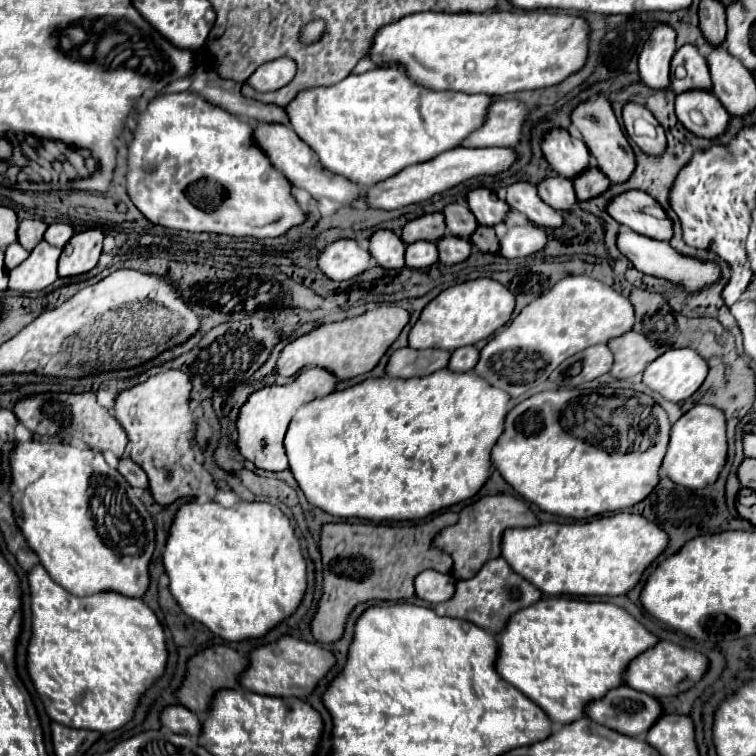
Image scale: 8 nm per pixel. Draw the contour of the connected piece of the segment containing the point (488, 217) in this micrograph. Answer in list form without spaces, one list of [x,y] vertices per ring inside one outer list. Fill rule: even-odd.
[[[477,187],[467,195],[467,203],[469,209],[473,211],[473,215],[477,217],[479,225],[497,225],[503,221],[505,213],[509,211],[507,203],[501,201],[491,189],[485,187]]]

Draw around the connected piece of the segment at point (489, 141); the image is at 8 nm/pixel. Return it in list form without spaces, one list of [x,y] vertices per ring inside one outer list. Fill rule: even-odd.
[[[495,101],[489,105],[485,123],[473,131],[461,147],[507,147],[513,149],[521,137],[527,107],[521,101]]]

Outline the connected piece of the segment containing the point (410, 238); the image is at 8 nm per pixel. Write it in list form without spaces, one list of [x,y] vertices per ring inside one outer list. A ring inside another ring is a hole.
[[[427,213],[423,217],[417,217],[409,221],[403,227],[403,243],[413,243],[413,241],[439,241],[445,235],[445,217],[443,213]]]

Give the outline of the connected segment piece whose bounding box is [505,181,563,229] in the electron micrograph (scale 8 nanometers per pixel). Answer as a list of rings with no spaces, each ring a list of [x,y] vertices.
[[[517,181],[517,183],[509,185],[505,201],[509,203],[509,207],[523,213],[535,225],[553,227],[553,229],[563,225],[563,217],[539,197],[537,185],[529,183],[529,181]]]

